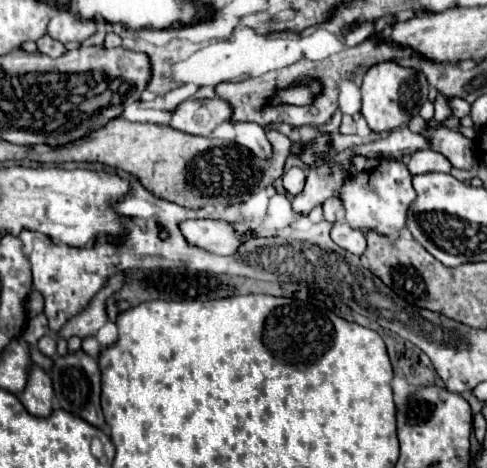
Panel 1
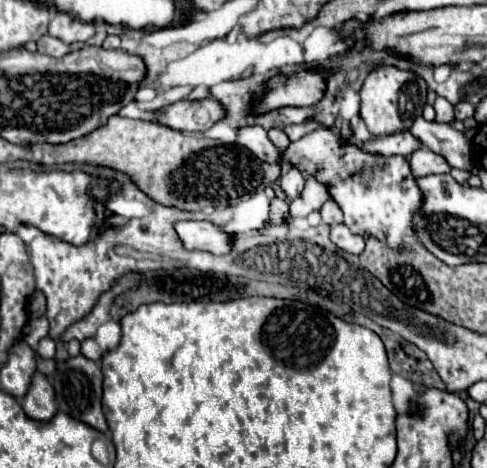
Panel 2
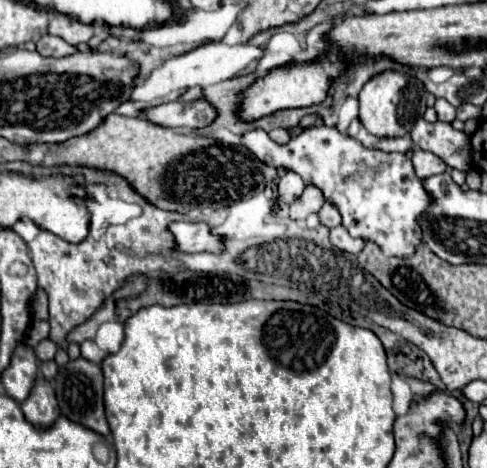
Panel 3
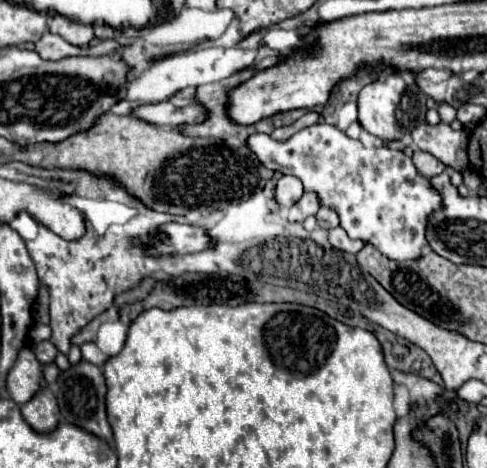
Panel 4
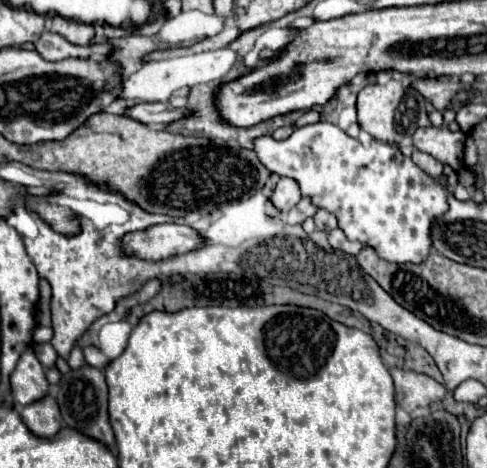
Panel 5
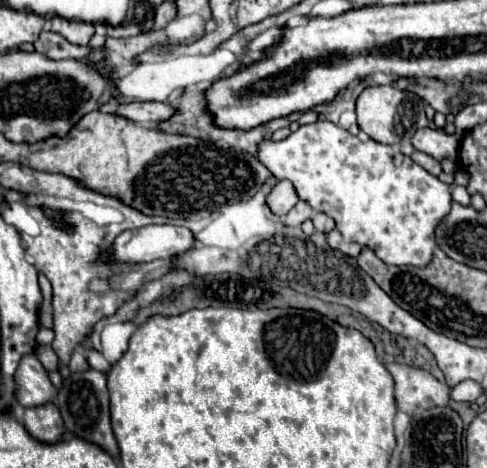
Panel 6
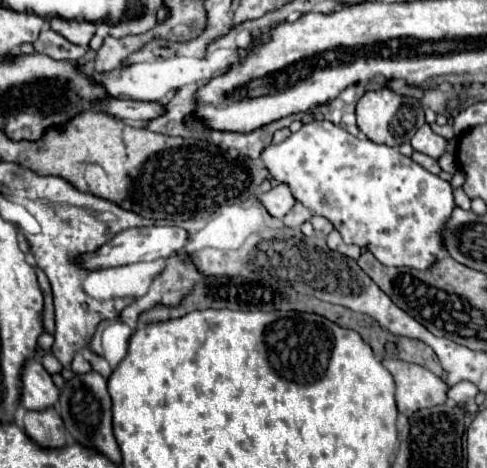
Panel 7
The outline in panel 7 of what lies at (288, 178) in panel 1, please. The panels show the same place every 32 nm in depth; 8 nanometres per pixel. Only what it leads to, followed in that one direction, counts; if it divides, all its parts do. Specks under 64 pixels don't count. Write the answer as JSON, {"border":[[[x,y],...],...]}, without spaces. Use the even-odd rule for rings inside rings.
{"border":[[[278,184],[272,190],[260,194],[260,202],[272,218],[282,218],[296,204],[296,200],[292,200],[292,194],[288,192],[286,184]]]}

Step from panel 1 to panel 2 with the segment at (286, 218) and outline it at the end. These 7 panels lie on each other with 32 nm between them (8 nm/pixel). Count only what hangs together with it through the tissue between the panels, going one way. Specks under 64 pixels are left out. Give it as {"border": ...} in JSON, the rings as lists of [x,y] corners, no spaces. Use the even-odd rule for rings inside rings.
{"border":[[[274,198],[270,204],[270,222],[282,224],[286,214],[288,214],[288,202],[284,198]]]}

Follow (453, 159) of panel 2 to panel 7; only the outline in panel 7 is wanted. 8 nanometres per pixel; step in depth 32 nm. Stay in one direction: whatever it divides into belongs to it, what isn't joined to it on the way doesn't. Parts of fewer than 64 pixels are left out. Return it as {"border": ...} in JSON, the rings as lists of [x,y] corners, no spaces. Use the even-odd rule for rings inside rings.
{"border":[[[424,124],[422,128],[416,130],[416,134],[412,138],[412,148],[430,158],[440,158],[442,152],[446,152],[446,150],[456,152],[456,142],[446,142],[442,136],[434,134],[428,124]]]}

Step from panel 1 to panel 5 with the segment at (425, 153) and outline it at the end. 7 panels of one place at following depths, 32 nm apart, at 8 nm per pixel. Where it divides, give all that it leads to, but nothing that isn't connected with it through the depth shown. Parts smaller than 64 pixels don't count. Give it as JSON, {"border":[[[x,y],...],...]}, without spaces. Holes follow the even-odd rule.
{"border":[[[414,150],[412,160],[414,160],[416,166],[420,166],[424,172],[428,172],[434,178],[438,178],[442,174],[442,162],[438,162],[436,158],[432,158],[432,156],[428,156],[428,154],[420,152],[420,150]]]}

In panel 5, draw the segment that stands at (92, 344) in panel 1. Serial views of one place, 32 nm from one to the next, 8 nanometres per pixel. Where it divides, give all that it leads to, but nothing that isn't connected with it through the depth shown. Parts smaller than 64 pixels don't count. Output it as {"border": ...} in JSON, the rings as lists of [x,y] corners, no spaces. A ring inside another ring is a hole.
{"border":[[[94,346],[84,348],[84,358],[86,358],[86,362],[88,362],[90,366],[94,366],[94,368],[98,368],[98,370],[104,370],[104,368],[108,366],[108,358],[106,358],[98,348],[94,348]]]}

